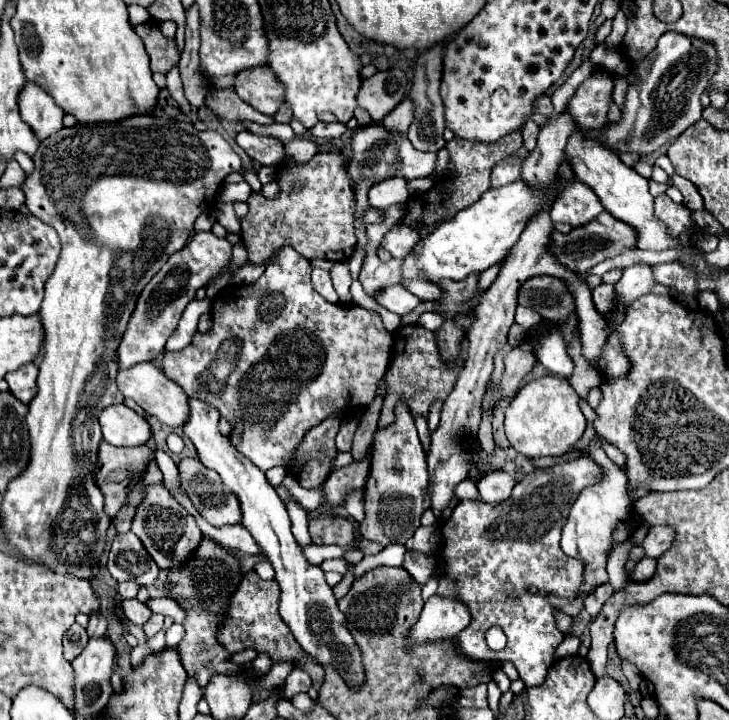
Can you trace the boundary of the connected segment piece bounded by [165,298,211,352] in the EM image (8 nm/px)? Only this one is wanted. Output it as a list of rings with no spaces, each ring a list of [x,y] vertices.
[[[209,298],[189,302],[187,308],[185,308],[185,312],[183,312],[183,316],[181,316],[181,320],[179,320],[179,326],[175,328],[175,332],[167,340],[165,350],[169,350],[169,352],[183,350],[191,342],[193,334],[197,332],[197,320],[199,320],[199,316],[205,314],[205,312],[209,312],[209,310],[211,310],[211,300]]]

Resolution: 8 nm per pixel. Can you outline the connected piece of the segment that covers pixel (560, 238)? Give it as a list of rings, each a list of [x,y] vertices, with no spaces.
[[[601,212],[595,220],[591,220],[585,226],[573,228],[569,234],[561,234],[553,230],[551,234],[551,252],[555,252],[555,258],[565,264],[571,272],[585,272],[593,268],[595,264],[603,262],[605,258],[613,258],[615,254],[621,254],[625,250],[633,250],[637,242],[637,234],[631,226],[619,222],[609,212]]]

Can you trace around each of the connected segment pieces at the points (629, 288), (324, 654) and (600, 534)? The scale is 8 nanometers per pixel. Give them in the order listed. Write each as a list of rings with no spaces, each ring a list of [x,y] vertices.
[[[631,266],[624,268],[620,280],[615,284],[615,292],[617,294],[617,312],[615,312],[615,320],[609,320],[609,328],[613,328],[615,324],[621,324],[625,318],[625,310],[633,304],[633,300],[637,300],[643,294],[669,294],[667,286],[661,286],[655,282],[651,266]]]
[[[189,400],[191,414],[187,424],[183,426],[183,432],[191,438],[199,452],[199,460],[215,470],[221,480],[237,494],[241,502],[241,512],[243,512],[243,526],[251,532],[255,538],[257,546],[261,548],[261,554],[273,564],[275,568],[275,580],[279,584],[281,596],[279,596],[279,612],[283,622],[289,626],[291,634],[299,642],[299,646],[311,656],[313,662],[327,666],[331,664],[343,680],[351,688],[359,688],[365,684],[365,668],[361,662],[361,650],[355,644],[353,636],[349,634],[345,624],[345,616],[337,608],[337,600],[331,592],[331,586],[325,582],[323,570],[315,564],[311,564],[301,546],[295,542],[291,534],[291,520],[287,514],[285,504],[273,490],[273,486],[267,482],[265,472],[255,468],[251,460],[247,460],[235,446],[231,444],[229,436],[223,436],[217,428],[219,424],[219,412],[215,408],[199,402],[199,400]]]
[[[595,436],[589,442],[589,450],[591,450],[593,460],[603,468],[603,480],[599,484],[595,484],[595,486],[585,488],[579,494],[577,502],[571,508],[571,514],[569,514],[569,520],[567,520],[565,528],[563,528],[563,538],[561,538],[563,552],[585,564],[583,588],[579,588],[579,596],[587,596],[597,586],[607,582],[605,564],[607,564],[607,556],[609,556],[609,550],[611,550],[613,532],[615,532],[619,522],[629,518],[629,512],[631,512],[631,498],[627,494],[627,476],[625,476],[625,472],[607,458],[605,450],[601,448],[601,438],[599,436]]]

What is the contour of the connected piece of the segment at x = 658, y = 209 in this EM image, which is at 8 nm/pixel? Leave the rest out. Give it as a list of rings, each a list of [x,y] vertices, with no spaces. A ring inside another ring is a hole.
[[[661,194],[661,196],[655,198],[655,216],[661,218],[669,226],[669,232],[675,238],[679,238],[685,228],[693,226],[691,210],[685,208],[683,204],[675,204],[665,194]]]

